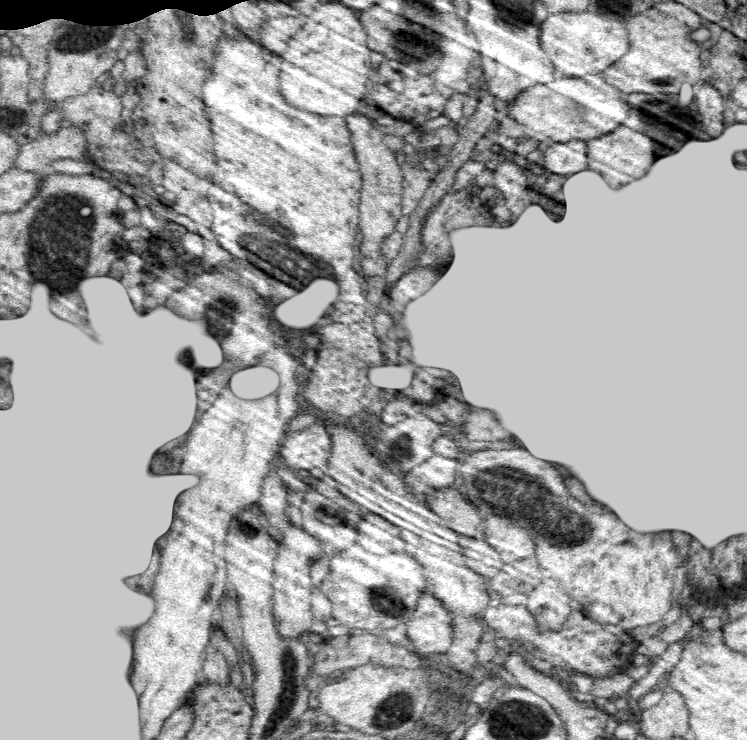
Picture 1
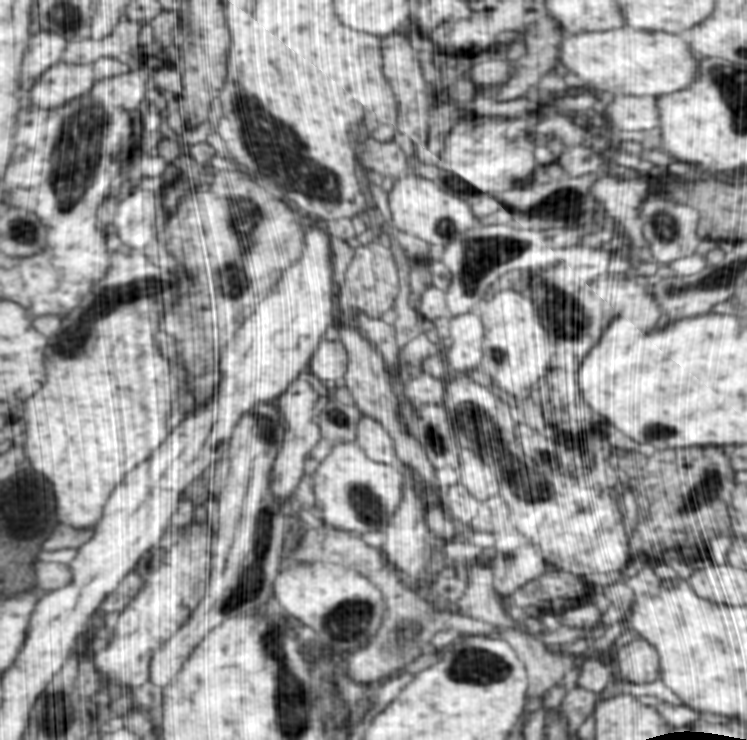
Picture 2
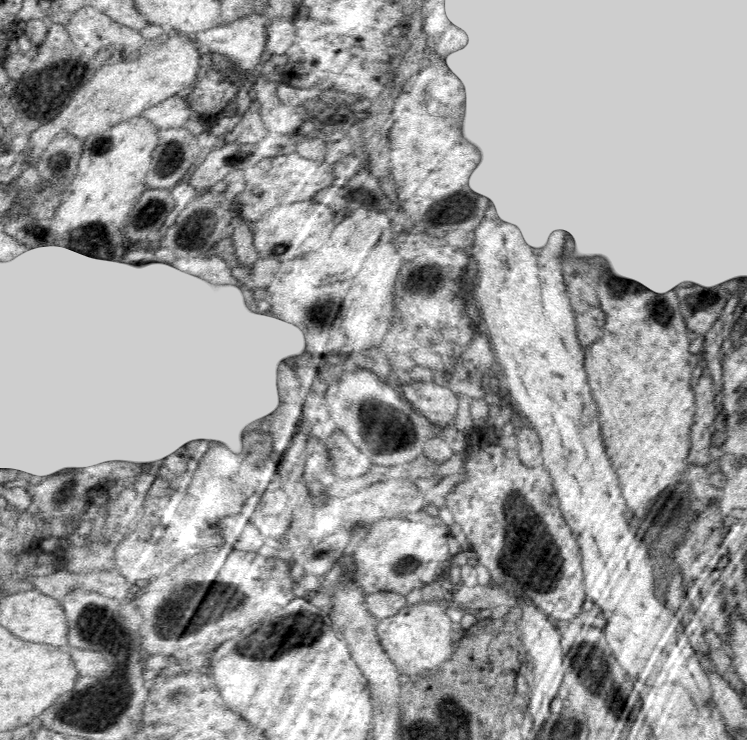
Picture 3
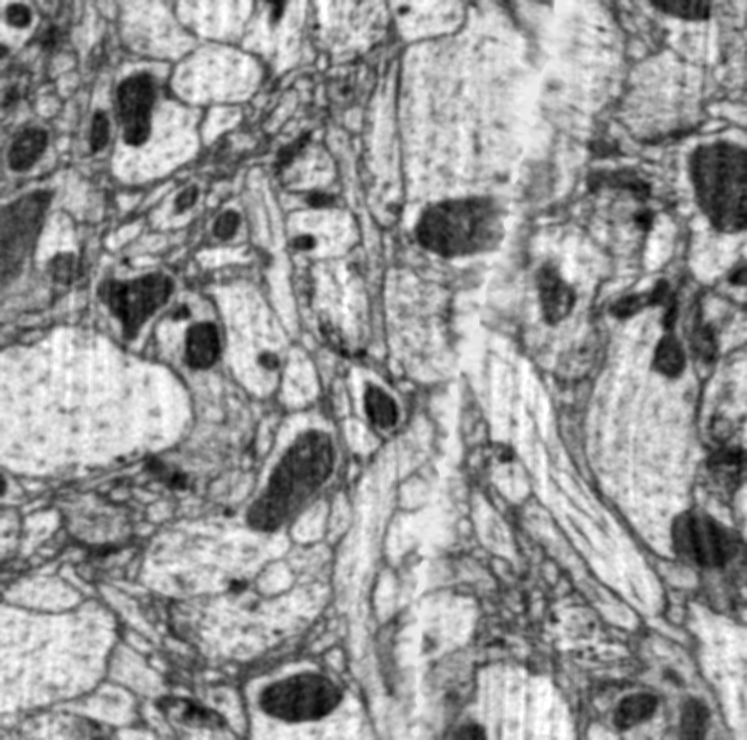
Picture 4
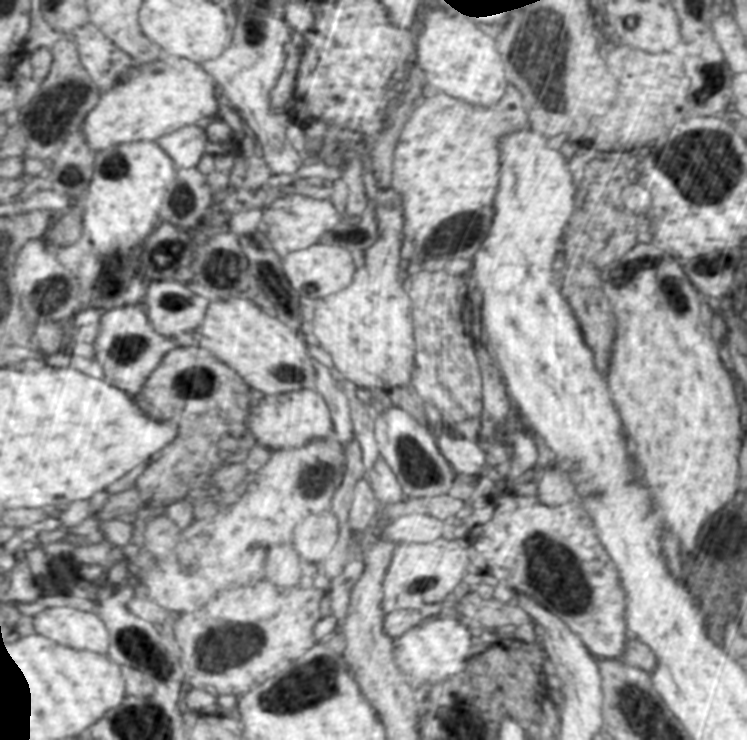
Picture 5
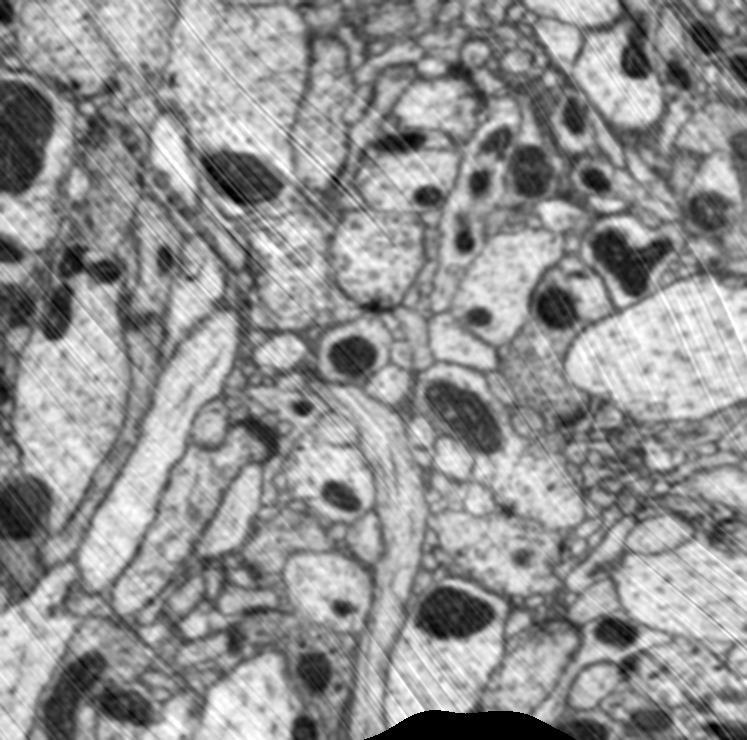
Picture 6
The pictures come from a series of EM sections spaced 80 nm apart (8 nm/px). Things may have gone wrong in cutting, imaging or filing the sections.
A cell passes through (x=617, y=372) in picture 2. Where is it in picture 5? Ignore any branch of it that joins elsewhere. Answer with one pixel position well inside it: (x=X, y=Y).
(x=18, y=442)

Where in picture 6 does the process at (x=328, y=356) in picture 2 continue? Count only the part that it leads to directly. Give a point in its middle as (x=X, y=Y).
(x=286, y=350)

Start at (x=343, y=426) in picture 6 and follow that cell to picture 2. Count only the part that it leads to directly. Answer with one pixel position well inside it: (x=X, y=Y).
(x=371, y=438)

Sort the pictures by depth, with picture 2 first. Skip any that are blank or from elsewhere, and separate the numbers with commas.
2, 1, 4, 6, 5, 3

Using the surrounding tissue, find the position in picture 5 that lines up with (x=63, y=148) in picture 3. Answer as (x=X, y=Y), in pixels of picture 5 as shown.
(x=71, y=166)

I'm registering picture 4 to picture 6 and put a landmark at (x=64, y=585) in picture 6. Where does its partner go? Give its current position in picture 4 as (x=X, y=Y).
(x=665, y=594)

